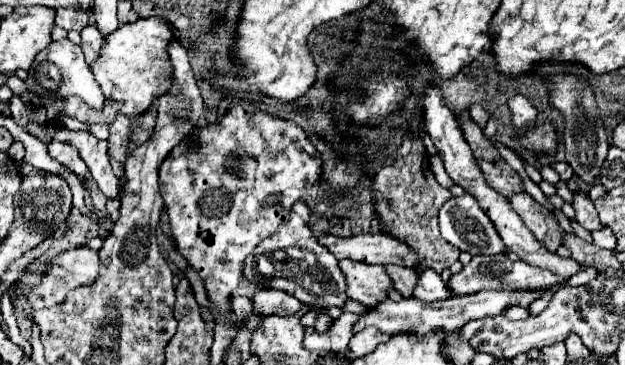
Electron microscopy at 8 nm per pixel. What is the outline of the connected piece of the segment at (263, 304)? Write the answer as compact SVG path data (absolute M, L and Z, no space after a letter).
M258 291L254 295L254 313L262 319L268 315L292 315L300 311L302 303L298 299L292 299L290 295L284 295L284 291Z

